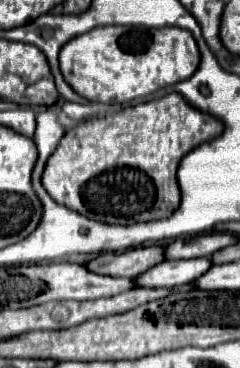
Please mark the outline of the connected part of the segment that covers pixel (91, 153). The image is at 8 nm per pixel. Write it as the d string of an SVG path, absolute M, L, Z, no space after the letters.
M172 92L150 102L128 106L110 116L84 120L70 128L56 146L56 152L52 152L52 158L48 158L42 184L58 204L104 224L134 224L168 218L180 206L180 188L176 180L178 162L198 144L218 138L222 130L224 126L218 118L192 108L180 94Z

